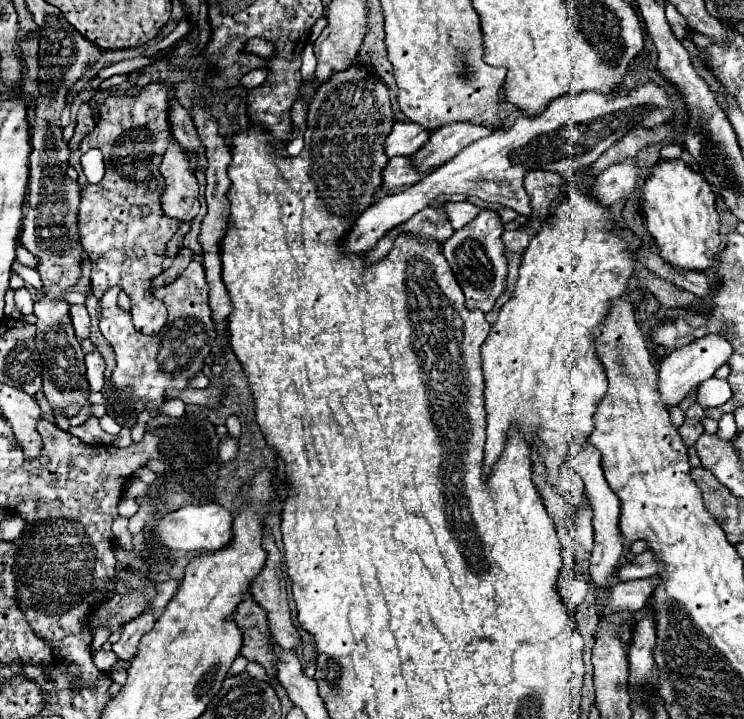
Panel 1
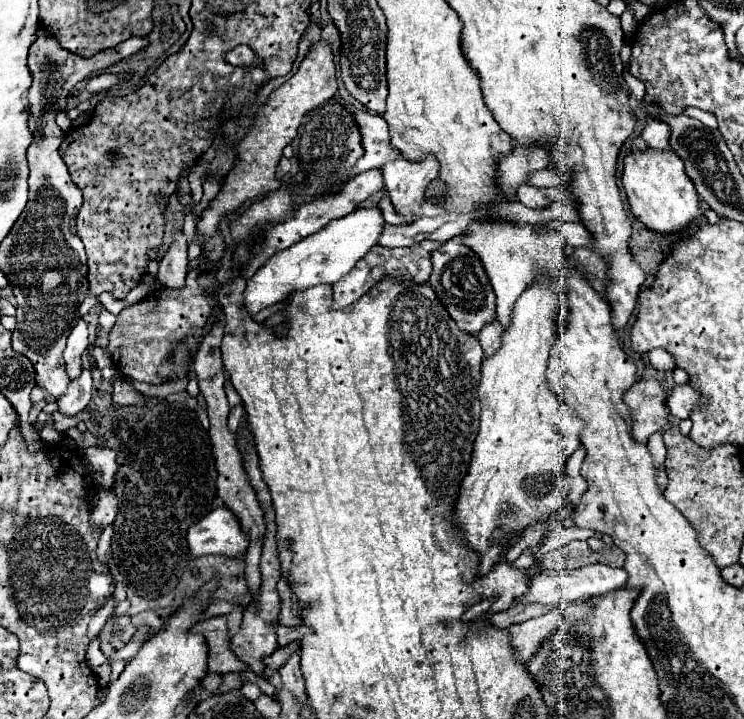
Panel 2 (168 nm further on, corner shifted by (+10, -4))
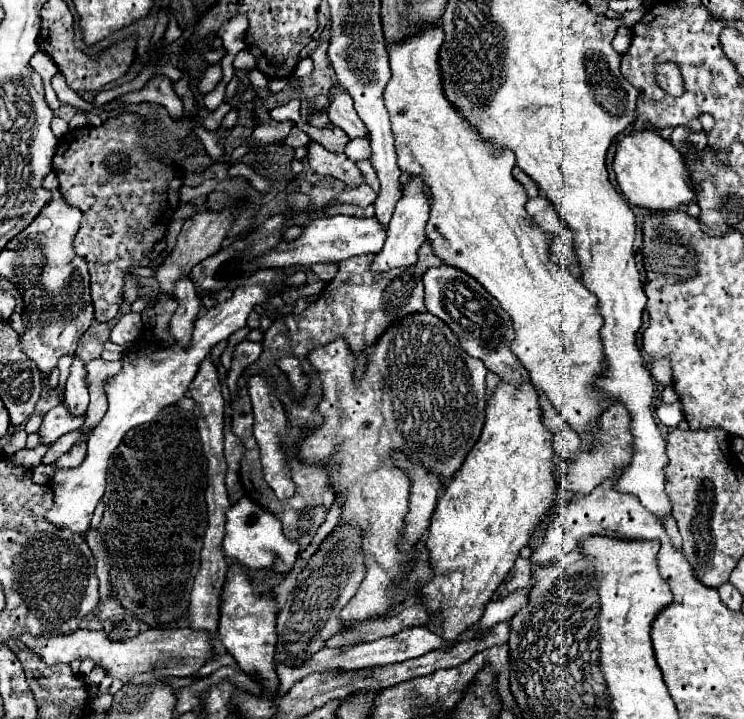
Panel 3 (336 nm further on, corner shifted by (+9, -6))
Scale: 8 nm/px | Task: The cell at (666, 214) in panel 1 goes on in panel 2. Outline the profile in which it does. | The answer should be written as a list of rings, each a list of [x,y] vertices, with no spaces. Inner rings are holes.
[[[634,150],[624,158],[622,186],[628,196],[630,212],[650,230],[660,234],[670,234],[686,228],[688,222],[702,214],[698,192],[692,180],[684,172],[682,160],[672,150]]]

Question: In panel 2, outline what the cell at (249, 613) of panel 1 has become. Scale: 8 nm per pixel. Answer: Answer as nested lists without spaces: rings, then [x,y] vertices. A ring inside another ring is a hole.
[[[204,618],[192,624],[190,632],[200,632],[208,644],[208,672],[248,672],[248,666],[240,662],[230,650],[230,638],[226,630],[226,618]]]

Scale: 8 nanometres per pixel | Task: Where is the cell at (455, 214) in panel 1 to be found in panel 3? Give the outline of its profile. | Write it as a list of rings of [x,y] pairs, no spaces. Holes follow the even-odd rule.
[[[311,142],[307,150],[309,150],[307,160],[309,160],[309,166],[313,172],[317,172],[321,176],[333,176],[333,178],[341,180],[345,186],[353,186],[353,188],[367,184],[365,176],[357,168],[357,164],[353,160],[349,160],[345,154],[327,152],[317,142]]]

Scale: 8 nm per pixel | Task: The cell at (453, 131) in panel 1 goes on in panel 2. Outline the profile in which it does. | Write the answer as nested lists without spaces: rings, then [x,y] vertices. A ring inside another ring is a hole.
[[[426,156],[424,162],[408,162],[398,158],[380,168],[392,206],[398,214],[404,216],[406,224],[426,216],[424,190],[428,188],[430,180],[438,176],[438,170],[440,164],[434,156]]]

